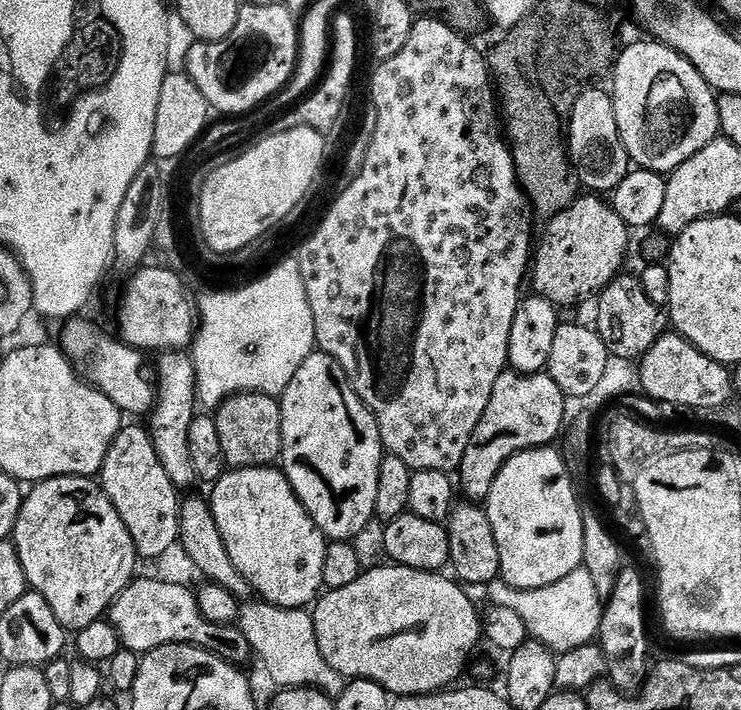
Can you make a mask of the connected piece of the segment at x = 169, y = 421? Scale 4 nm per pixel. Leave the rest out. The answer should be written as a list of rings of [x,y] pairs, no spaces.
[[[164,350],[159,356],[160,365],[156,364],[154,368],[158,387],[155,389],[154,411],[150,416],[150,431],[158,450],[158,458],[162,466],[166,466],[166,474],[170,474],[177,489],[184,490],[191,486],[192,479],[196,476],[196,468],[192,465],[192,448],[188,445],[188,427],[196,416],[196,408],[198,409],[196,367],[192,365],[191,355],[180,350]]]

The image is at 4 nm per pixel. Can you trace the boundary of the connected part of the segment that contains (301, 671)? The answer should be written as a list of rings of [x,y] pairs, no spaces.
[[[267,602],[245,603],[240,609],[238,627],[246,638],[251,655],[264,663],[276,686],[284,688],[318,688],[338,694],[344,689],[345,677],[335,672],[322,658],[314,630],[311,611],[304,608],[280,608]]]

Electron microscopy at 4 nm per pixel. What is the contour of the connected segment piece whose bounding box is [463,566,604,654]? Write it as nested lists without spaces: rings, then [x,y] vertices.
[[[584,567],[563,576],[556,583],[547,584],[540,588],[511,588],[503,580],[497,578],[488,585],[468,583],[463,585],[466,598],[472,603],[479,603],[479,598],[486,592],[492,606],[500,606],[514,610],[526,628],[527,635],[545,648],[556,654],[591,643],[599,633],[603,619],[602,602],[592,590],[593,575]]]

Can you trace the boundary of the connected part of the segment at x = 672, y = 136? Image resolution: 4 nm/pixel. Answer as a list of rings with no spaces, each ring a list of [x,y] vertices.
[[[655,46],[649,52],[639,52],[636,48],[628,48],[624,52],[624,56],[617,55],[616,60],[616,81],[610,87],[610,95],[612,97],[612,105],[614,106],[614,114],[618,122],[618,130],[620,131],[620,140],[624,144],[624,149],[628,152],[629,161],[637,169],[645,172],[658,172],[661,174],[671,174],[675,168],[682,166],[694,155],[694,153],[704,148],[712,140],[717,139],[718,125],[720,122],[720,106],[718,96],[714,89],[702,78],[702,74],[698,74],[698,70],[694,70],[694,66],[684,56],[680,55],[674,49],[667,46]]]

